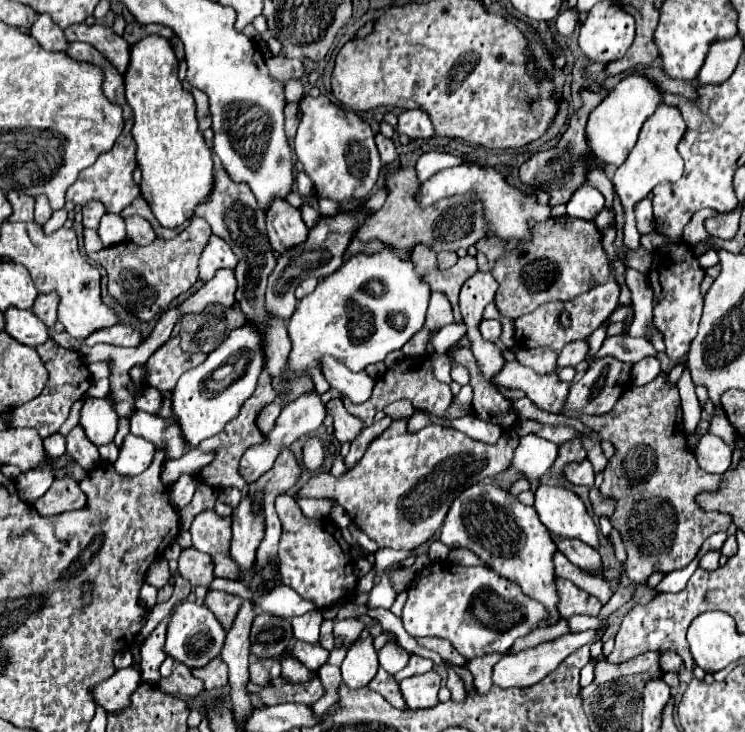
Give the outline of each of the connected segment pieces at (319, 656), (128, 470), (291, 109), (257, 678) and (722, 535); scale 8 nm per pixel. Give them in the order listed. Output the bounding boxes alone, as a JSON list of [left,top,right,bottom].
[[290,640,330,670],[114,434,156,476],[286,104,300,144],[250,662,270,686],[702,532,726,552]]

